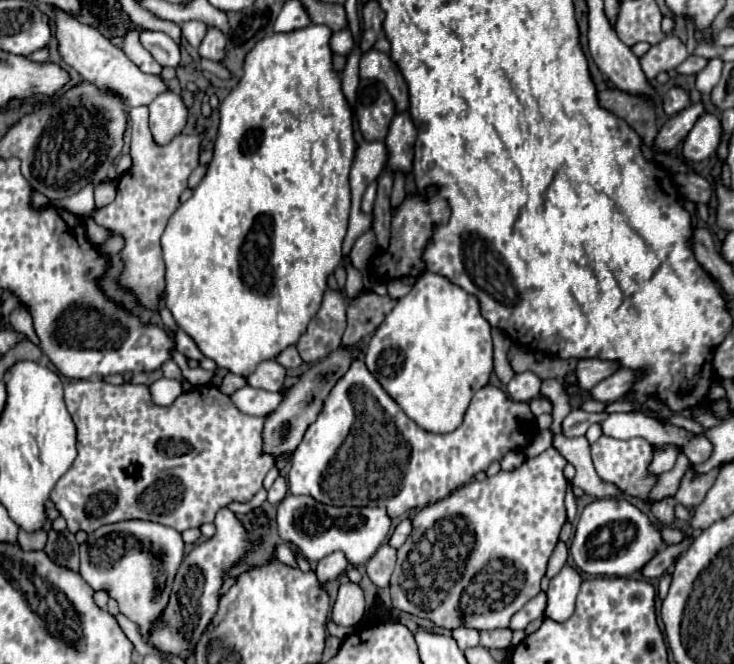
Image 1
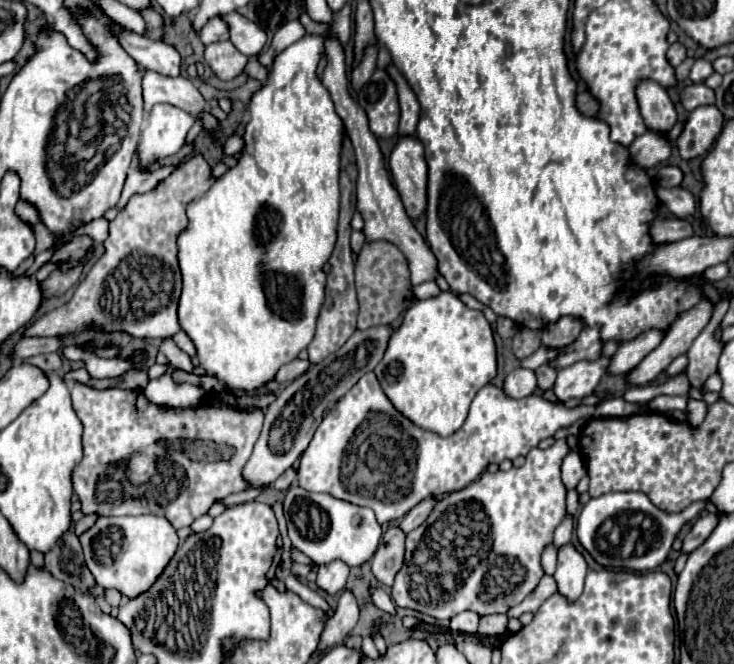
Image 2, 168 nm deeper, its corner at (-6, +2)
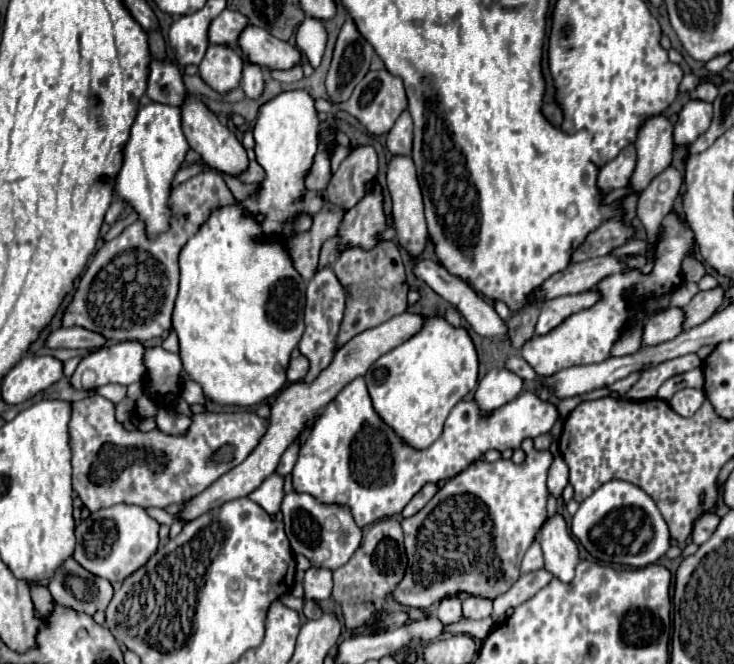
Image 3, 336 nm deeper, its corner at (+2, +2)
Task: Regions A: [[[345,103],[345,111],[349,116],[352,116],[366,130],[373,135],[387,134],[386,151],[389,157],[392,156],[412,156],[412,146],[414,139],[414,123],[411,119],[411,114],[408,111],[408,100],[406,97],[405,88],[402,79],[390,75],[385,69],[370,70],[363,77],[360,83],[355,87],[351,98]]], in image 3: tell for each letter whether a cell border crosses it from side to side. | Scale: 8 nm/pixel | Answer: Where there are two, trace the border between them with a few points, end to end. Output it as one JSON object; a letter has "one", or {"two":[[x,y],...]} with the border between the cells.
{"A":{"two":[[407,110],[396,119],[388,134]]}}

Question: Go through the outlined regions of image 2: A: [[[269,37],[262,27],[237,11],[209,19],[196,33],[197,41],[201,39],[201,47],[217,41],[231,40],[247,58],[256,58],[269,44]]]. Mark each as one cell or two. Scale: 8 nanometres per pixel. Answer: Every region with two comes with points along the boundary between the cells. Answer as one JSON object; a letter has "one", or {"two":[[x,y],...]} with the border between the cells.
{"A":{"two":[[221,16],[227,25],[230,39]]}}

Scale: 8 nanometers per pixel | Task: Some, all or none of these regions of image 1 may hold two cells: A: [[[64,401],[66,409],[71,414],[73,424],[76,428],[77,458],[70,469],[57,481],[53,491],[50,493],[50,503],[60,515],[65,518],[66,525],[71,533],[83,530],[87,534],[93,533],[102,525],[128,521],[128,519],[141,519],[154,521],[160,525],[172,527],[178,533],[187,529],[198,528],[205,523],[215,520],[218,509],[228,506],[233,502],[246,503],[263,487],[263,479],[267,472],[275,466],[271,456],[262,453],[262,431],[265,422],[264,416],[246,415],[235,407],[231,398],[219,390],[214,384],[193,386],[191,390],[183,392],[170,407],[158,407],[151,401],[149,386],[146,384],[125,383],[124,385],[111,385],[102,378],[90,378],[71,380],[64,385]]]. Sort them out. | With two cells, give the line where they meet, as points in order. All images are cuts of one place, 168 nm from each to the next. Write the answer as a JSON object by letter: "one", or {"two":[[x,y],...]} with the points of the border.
{"A":"one"}

